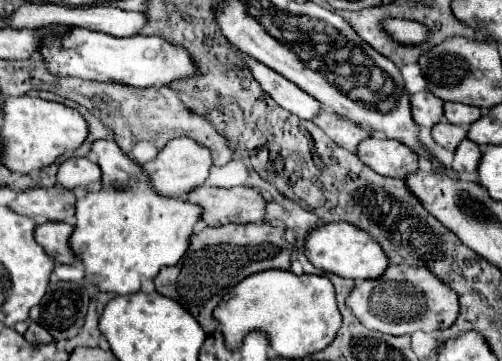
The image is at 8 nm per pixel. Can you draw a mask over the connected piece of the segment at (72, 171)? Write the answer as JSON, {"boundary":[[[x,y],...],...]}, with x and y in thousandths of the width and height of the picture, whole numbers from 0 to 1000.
{"boundary":[[[135,438],[116,465],[116,510],[139,526],[175,521],[199,499],[199,465],[179,438]]]}

